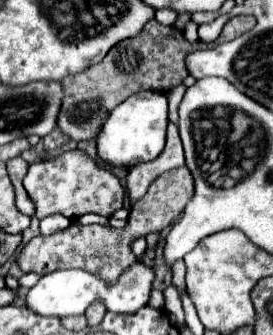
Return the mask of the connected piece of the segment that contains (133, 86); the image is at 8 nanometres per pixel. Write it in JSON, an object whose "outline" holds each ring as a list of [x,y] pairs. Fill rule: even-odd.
{"outline":[[[234,16],[230,18],[222,34],[218,36],[216,42],[188,42],[182,34],[182,30],[174,26],[162,26],[156,20],[150,20],[146,28],[138,34],[138,38],[122,40],[118,42],[100,64],[88,66],[84,72],[66,76],[62,80],[64,88],[64,102],[62,102],[62,112],[58,116],[58,128],[74,140],[90,140],[98,136],[100,128],[106,122],[106,116],[128,96],[142,92],[142,90],[158,90],[158,92],[168,92],[182,84],[182,80],[188,76],[184,58],[194,52],[194,50],[204,50],[204,48],[214,48],[222,42],[234,40],[242,36],[244,32],[250,32],[254,28],[256,20],[254,16]]]}

